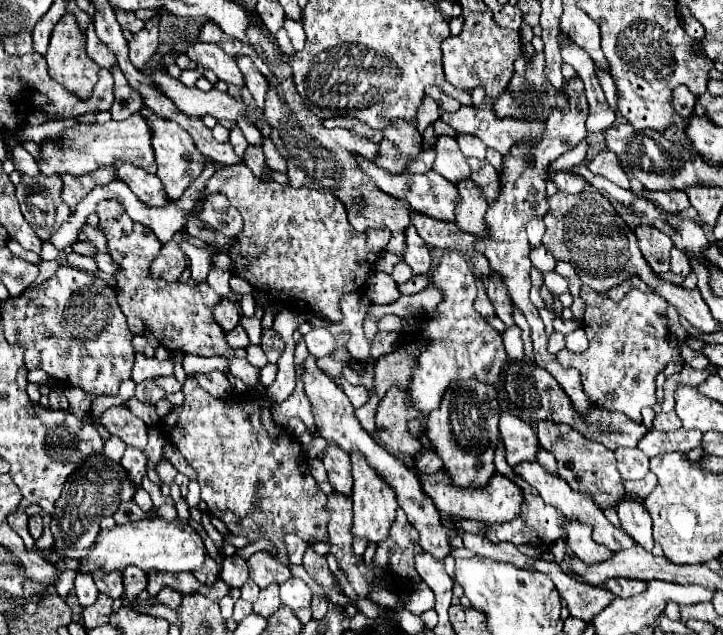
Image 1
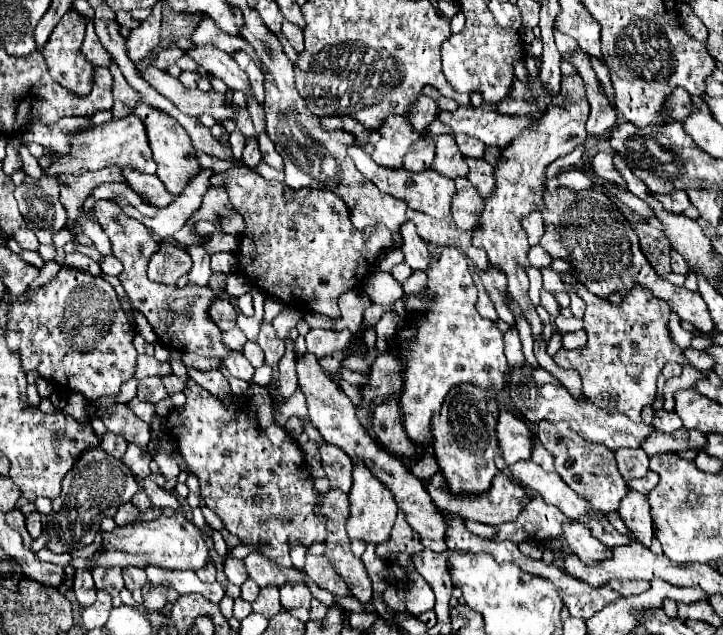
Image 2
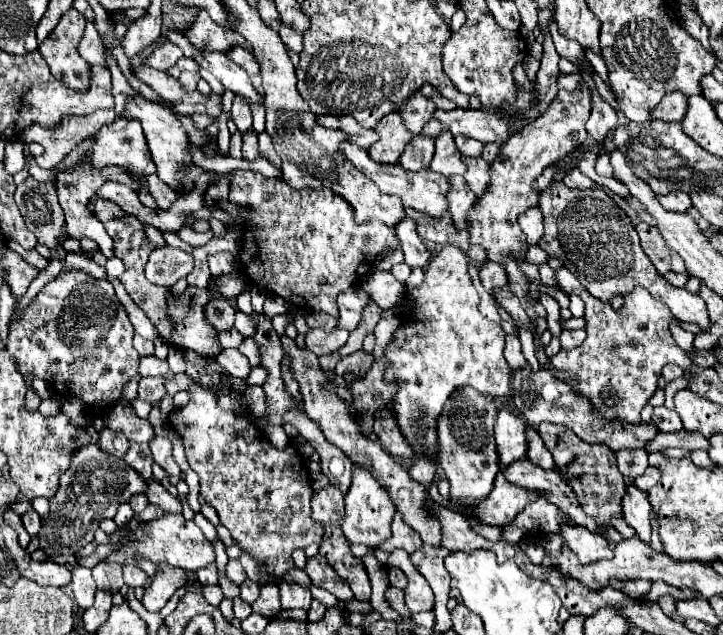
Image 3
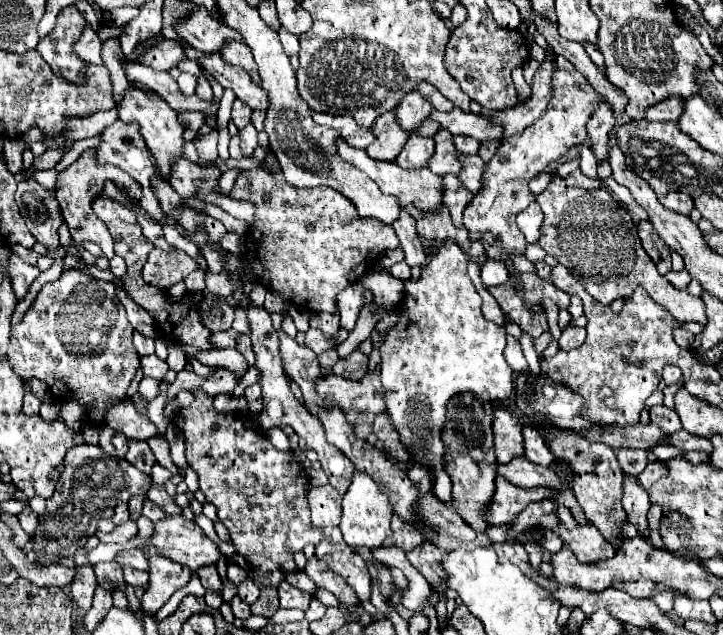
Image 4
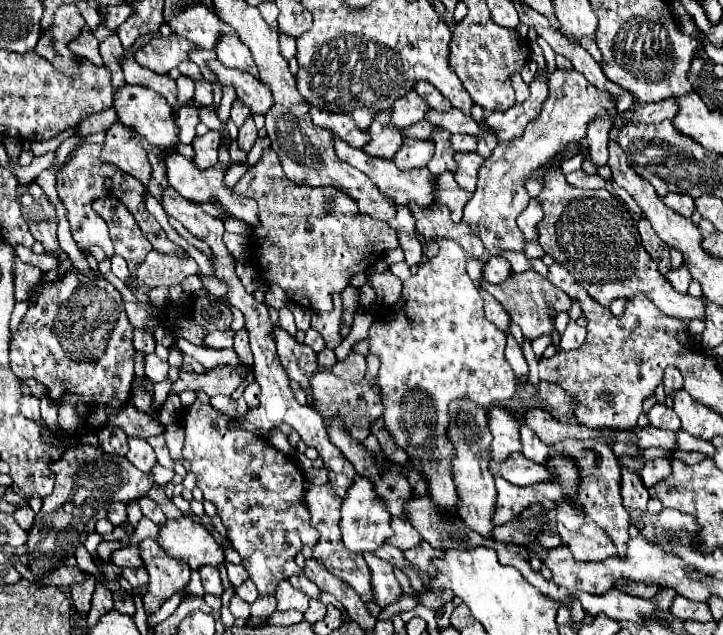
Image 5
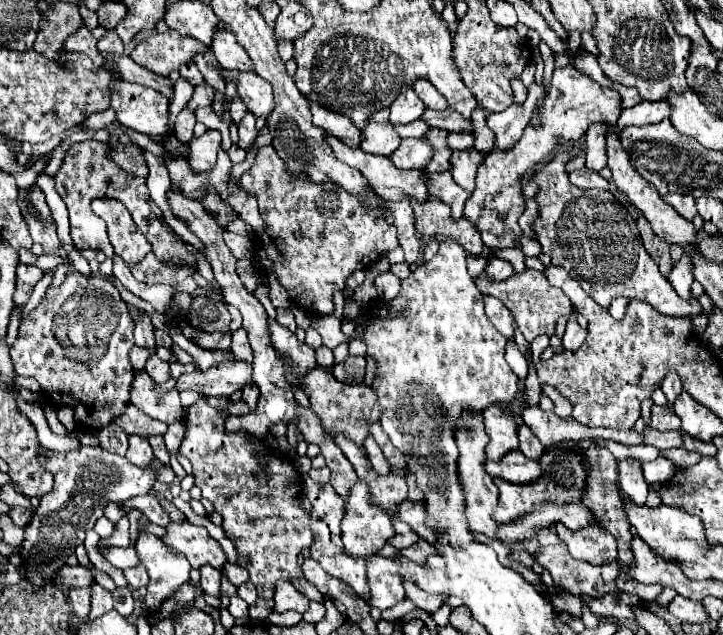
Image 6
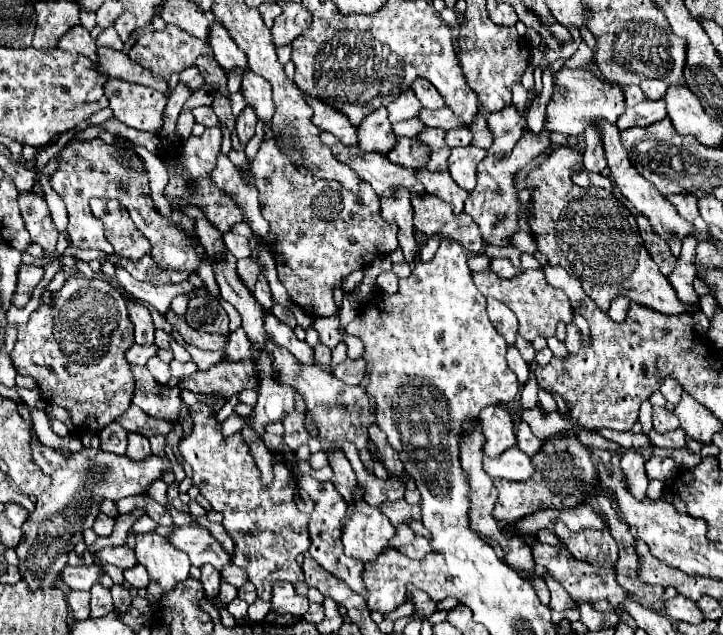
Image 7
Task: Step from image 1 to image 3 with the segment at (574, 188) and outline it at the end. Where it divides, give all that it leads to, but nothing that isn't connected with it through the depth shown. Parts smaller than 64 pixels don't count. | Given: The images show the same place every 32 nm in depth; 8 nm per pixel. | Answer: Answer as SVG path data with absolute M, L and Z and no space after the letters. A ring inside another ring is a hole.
M572 168L570 172L564 174L562 182L568 186L568 188L576 188L576 190L586 190L586 188L596 188L598 184L594 180L590 180L588 176L584 176L578 168Z

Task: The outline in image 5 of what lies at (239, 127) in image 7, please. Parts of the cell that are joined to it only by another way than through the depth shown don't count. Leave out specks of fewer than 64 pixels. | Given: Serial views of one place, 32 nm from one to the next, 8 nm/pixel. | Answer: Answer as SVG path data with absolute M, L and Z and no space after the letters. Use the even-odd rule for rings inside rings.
M248 118L248 120L246 120L246 124L240 128L240 134L238 134L238 146L240 146L240 150L248 154L248 152L250 152L250 148L254 146L256 138L258 138L258 132L256 132L254 120L252 120L252 118Z

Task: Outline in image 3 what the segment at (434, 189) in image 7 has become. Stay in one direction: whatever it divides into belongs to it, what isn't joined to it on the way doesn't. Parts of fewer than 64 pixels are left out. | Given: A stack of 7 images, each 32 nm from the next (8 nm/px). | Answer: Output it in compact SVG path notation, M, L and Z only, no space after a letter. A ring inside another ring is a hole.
M452 176L450 180L454 184L454 192L450 192L450 216L458 230L466 230L468 212L476 206L478 196L468 188L468 184L462 176Z

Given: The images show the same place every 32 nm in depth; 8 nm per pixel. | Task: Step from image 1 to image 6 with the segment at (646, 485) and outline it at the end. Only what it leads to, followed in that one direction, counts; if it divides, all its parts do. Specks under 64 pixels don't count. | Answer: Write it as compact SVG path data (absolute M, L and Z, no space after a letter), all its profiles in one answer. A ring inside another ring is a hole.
M660 456L652 462L642 464L642 474L644 474L644 480L648 486L652 486L656 482L666 482L674 474L674 462Z

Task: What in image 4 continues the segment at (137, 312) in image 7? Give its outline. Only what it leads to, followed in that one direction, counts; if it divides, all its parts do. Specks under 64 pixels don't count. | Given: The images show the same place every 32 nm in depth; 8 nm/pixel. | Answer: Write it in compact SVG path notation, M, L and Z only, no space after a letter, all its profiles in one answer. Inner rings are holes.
M134 334L134 348L136 348L136 352L140 354L140 356L144 356L144 354L154 354L154 340L150 340L150 338L144 338L142 334Z

